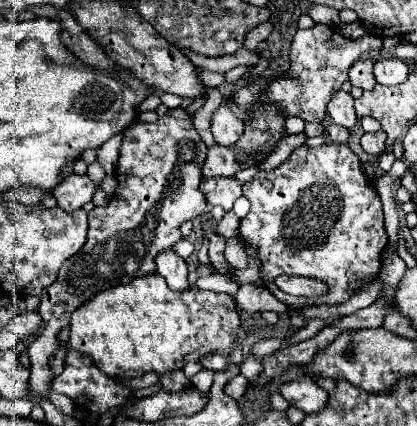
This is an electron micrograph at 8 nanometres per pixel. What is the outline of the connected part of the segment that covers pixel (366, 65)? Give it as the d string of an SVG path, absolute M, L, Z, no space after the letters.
M358 60L352 64L350 68L350 82L352 86L356 88L362 88L362 90L372 90L376 86L376 80L374 80L374 74L372 74L372 60Z

